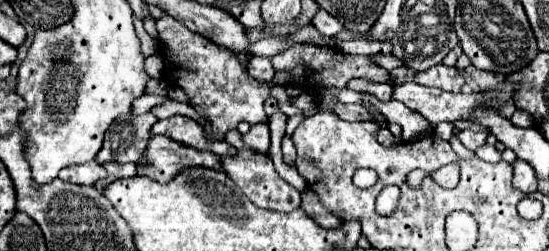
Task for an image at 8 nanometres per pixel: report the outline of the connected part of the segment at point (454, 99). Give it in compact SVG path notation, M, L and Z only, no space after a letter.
M414 81L396 85L392 91L392 99L404 103L406 107L422 113L430 123L438 125L442 121L456 121L456 119L468 119L476 103L490 105L486 99L502 99L506 103L512 99L514 87L510 87L508 81L498 91L484 91L484 93L446 93L442 89L422 87Z

